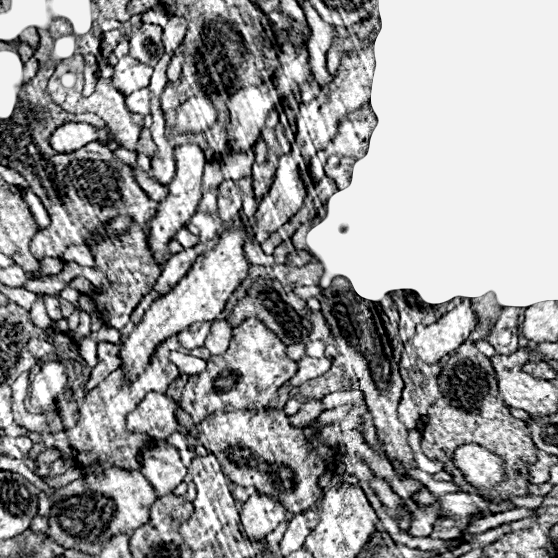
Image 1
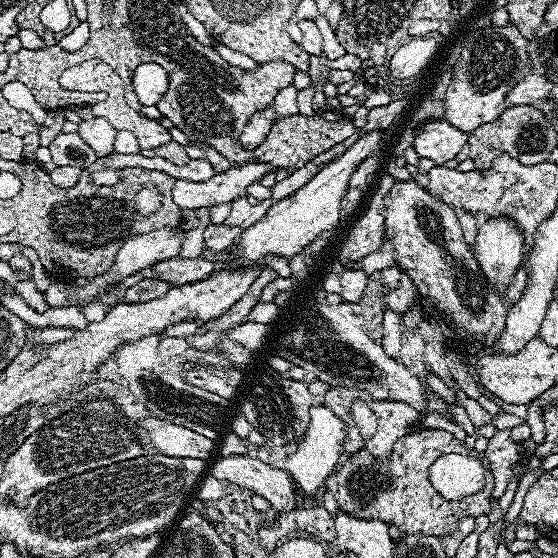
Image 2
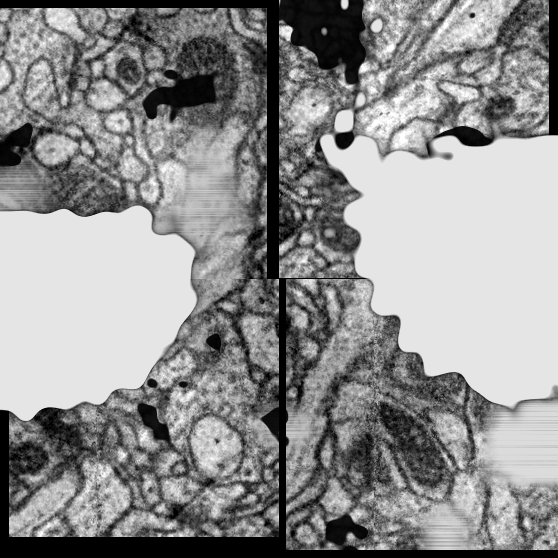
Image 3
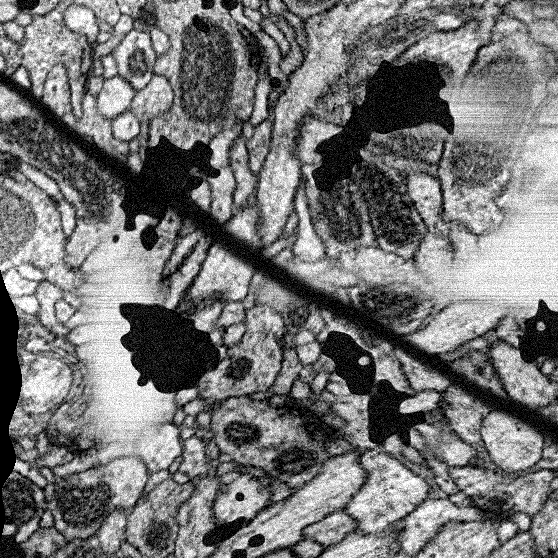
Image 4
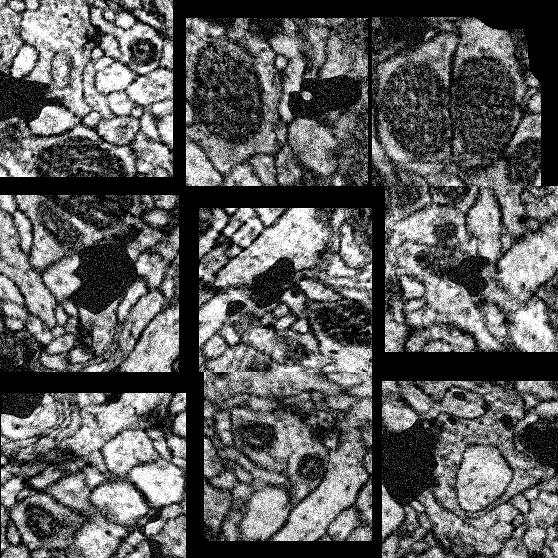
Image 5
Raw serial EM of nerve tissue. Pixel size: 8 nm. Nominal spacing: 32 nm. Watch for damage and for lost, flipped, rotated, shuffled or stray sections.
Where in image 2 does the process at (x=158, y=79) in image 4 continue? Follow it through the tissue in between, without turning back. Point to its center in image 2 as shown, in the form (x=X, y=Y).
(x=104, y=178)

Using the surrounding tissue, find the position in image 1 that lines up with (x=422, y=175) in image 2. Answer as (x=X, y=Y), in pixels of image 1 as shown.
(x=196, y=450)

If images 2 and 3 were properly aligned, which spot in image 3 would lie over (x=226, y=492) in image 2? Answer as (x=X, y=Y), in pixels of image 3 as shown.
(x=526, y=492)

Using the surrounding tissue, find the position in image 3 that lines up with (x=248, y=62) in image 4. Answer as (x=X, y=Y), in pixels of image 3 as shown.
(x=253, y=73)

